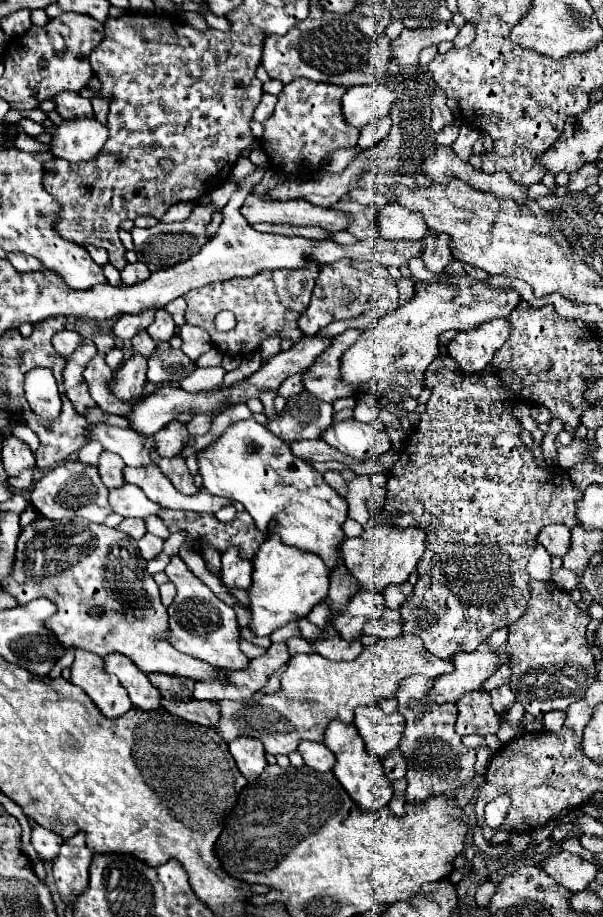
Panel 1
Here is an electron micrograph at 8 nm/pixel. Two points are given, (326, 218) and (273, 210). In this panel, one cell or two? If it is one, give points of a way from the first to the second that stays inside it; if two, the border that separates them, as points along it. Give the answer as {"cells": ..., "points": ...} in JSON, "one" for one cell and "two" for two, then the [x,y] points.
{"cells":"one","points":[[297,210]]}

